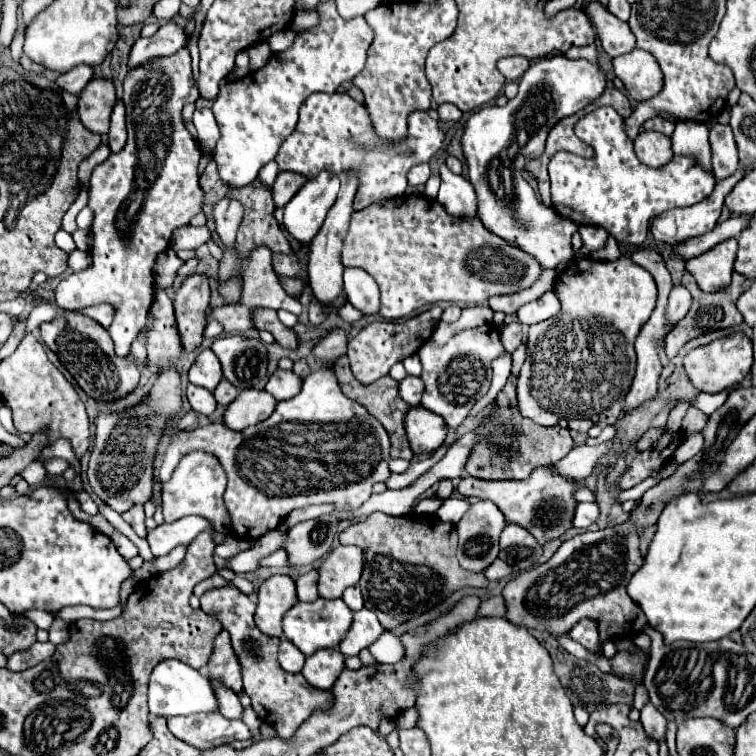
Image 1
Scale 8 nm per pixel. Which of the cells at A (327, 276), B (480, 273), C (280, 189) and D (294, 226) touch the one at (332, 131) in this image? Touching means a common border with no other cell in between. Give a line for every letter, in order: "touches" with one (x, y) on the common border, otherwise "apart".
A: touches (356, 188)
B: touches (380, 201)
C: touches (295, 172)
D: touches (321, 173)

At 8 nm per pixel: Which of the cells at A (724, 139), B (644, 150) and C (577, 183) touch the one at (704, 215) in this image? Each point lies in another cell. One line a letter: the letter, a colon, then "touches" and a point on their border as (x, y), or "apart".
A: touches (729, 176)
B: apart
C: touches (680, 207)

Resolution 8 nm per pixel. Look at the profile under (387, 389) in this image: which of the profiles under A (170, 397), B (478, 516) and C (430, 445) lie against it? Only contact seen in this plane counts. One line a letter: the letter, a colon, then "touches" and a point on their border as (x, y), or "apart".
A: apart
B: apart
C: touches (406, 432)

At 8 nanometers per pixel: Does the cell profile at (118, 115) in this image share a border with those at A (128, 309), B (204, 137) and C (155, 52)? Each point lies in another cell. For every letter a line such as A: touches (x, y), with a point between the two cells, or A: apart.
A: touches (126, 127)
B: apart
C: apart

